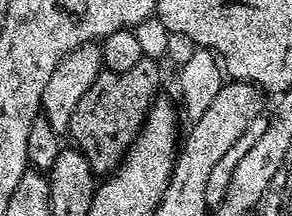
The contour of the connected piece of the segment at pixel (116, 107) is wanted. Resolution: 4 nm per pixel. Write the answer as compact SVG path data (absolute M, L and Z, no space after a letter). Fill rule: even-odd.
M145 58L137 62L133 70L100 71L93 86L89 86L89 90L85 90L85 95L81 97L81 102L77 102L77 110L73 110L69 136L75 139L72 140L74 147L78 148L81 154L85 154L89 166L96 174L114 172L143 128L151 105L160 95L157 65L159 64L154 59Z

